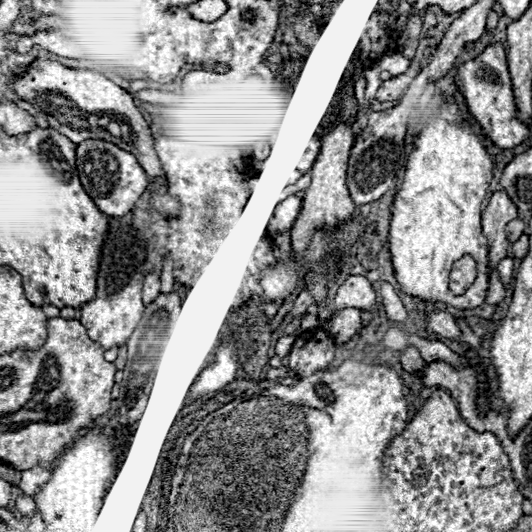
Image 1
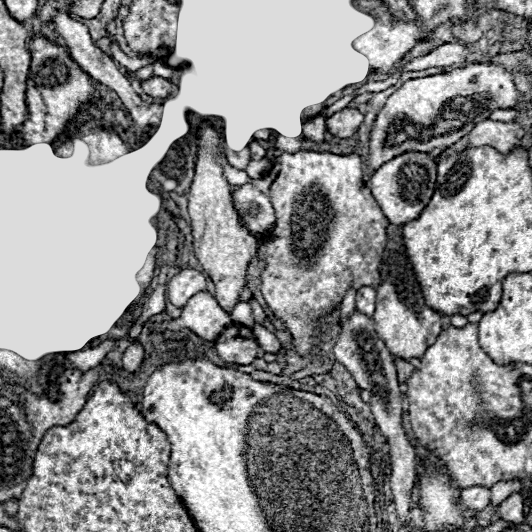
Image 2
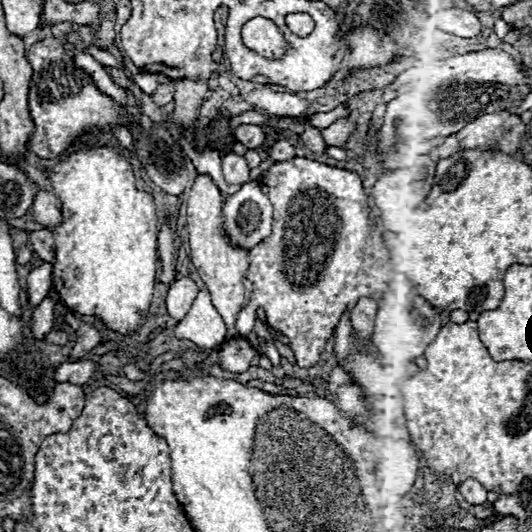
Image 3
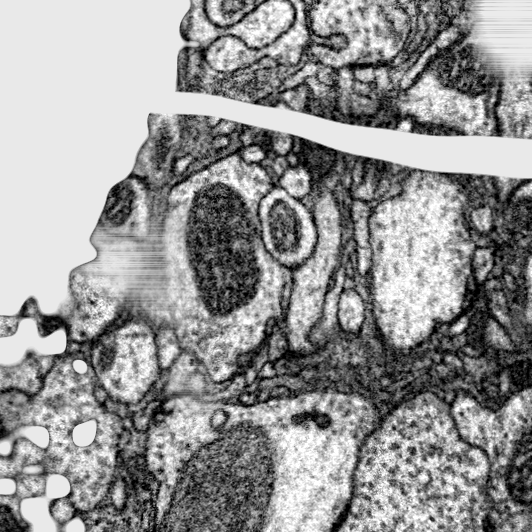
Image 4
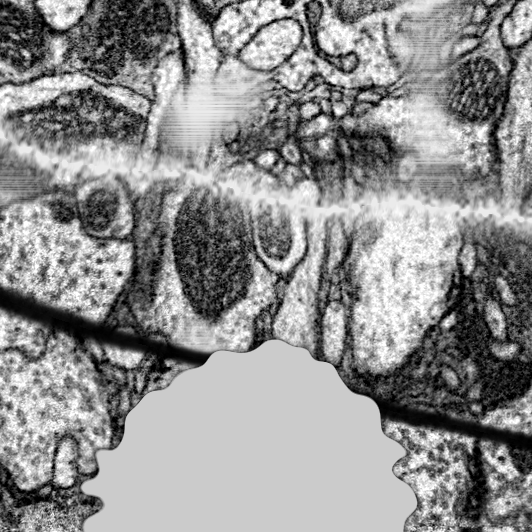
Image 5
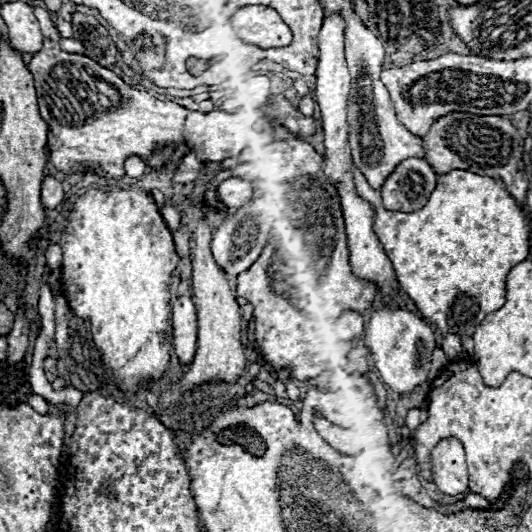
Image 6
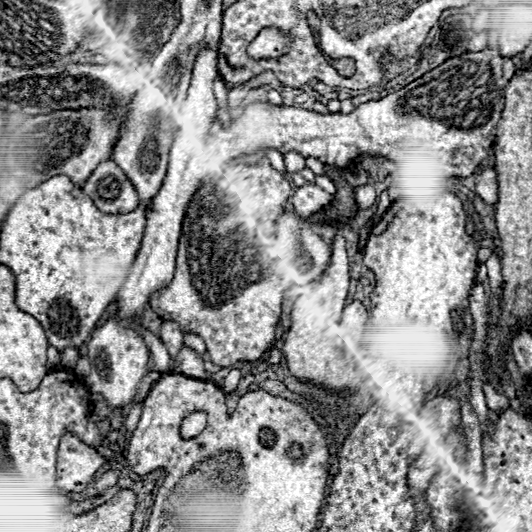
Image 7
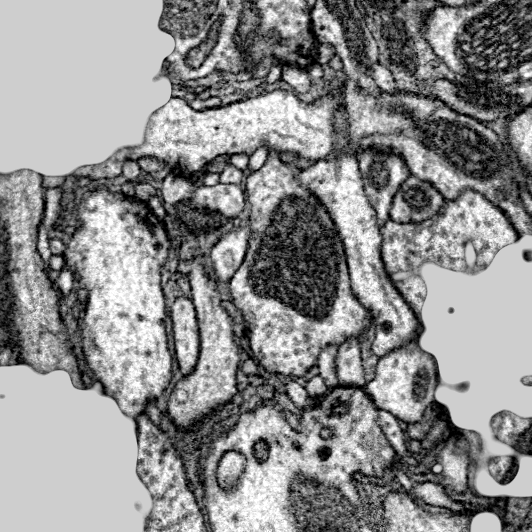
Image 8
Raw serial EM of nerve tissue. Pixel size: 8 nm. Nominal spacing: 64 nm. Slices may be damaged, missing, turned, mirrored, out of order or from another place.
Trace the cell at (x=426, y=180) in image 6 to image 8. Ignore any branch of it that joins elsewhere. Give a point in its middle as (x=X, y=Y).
(x=416, y=201)

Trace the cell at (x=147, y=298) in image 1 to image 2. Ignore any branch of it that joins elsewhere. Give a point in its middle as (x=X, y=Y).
(x=365, y=297)

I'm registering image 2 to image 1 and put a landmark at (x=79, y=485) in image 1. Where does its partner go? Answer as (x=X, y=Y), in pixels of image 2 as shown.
(x=435, y=494)

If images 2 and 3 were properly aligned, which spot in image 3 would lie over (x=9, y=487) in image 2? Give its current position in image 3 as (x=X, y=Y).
(x=8, y=494)

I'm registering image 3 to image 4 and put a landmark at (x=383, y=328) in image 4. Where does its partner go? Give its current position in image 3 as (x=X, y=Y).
(x=146, y=323)

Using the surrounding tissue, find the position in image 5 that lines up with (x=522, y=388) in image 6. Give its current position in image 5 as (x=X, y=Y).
(x=3, y=372)

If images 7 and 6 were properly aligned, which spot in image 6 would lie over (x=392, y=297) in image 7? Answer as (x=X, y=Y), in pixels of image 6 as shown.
(x=148, y=298)

